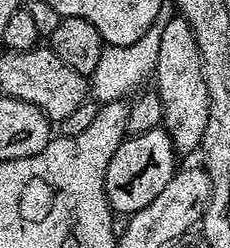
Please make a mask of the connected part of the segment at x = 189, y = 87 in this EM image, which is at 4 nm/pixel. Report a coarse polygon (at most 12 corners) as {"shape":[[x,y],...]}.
{"shape":[[163,22],[156,90],[179,156],[202,146],[210,98],[196,37]]}

